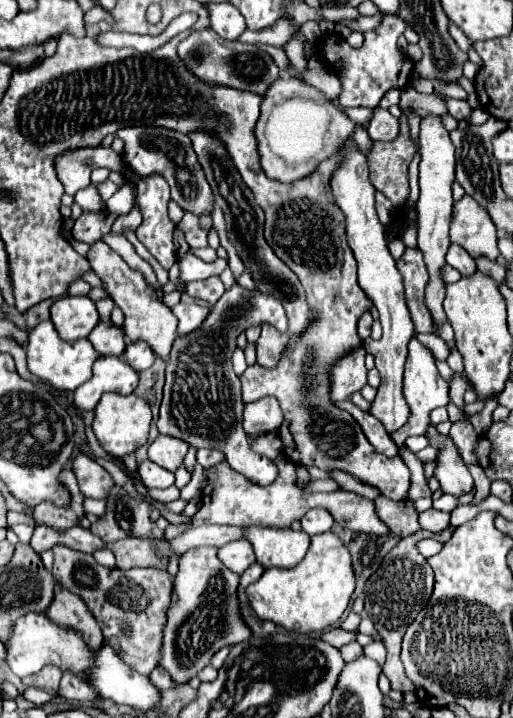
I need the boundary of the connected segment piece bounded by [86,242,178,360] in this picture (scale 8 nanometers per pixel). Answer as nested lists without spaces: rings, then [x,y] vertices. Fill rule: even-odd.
[[[94,242],[90,252],[88,252],[88,262],[92,266],[92,270],[96,272],[96,276],[102,280],[102,288],[106,290],[106,294],[116,302],[116,306],[124,312],[124,332],[126,336],[136,342],[136,340],[144,340],[150,344],[150,348],[160,356],[160,358],[168,358],[172,344],[176,340],[176,316],[172,314],[170,308],[166,308],[160,300],[154,288],[148,286],[148,282],[144,280],[144,276],[136,270],[132,270],[124,258],[120,254],[116,254],[108,244],[104,242]]]

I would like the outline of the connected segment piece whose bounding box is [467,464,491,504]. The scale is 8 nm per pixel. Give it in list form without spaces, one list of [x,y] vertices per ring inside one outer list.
[[[467,465],[474,479],[476,493],[472,503],[477,504],[490,494],[491,481],[487,478],[482,468],[478,465]]]

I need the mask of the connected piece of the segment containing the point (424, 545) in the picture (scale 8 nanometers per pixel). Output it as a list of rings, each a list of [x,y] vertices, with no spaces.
[[[423,539],[417,544],[418,550],[426,558],[430,558],[441,551],[443,544],[434,539]]]

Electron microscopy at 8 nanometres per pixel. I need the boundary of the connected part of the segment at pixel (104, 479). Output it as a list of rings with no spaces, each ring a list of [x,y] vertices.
[[[78,454],[78,456],[74,458],[72,472],[76,474],[80,492],[82,492],[86,498],[104,500],[106,494],[108,494],[108,490],[114,486],[114,480],[110,478],[110,474],[108,474],[100,464],[96,464],[94,460],[90,460],[90,458],[84,456],[84,454]]]

